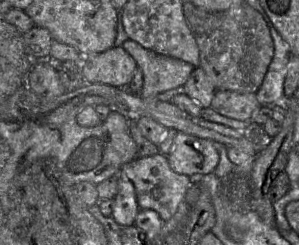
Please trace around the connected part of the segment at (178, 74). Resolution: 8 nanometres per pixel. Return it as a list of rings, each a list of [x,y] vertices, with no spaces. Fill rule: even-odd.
[[[129,39],[121,47],[142,71],[143,87],[139,96],[145,99],[156,98],[162,92],[184,86],[195,68],[183,60],[157,54]]]

